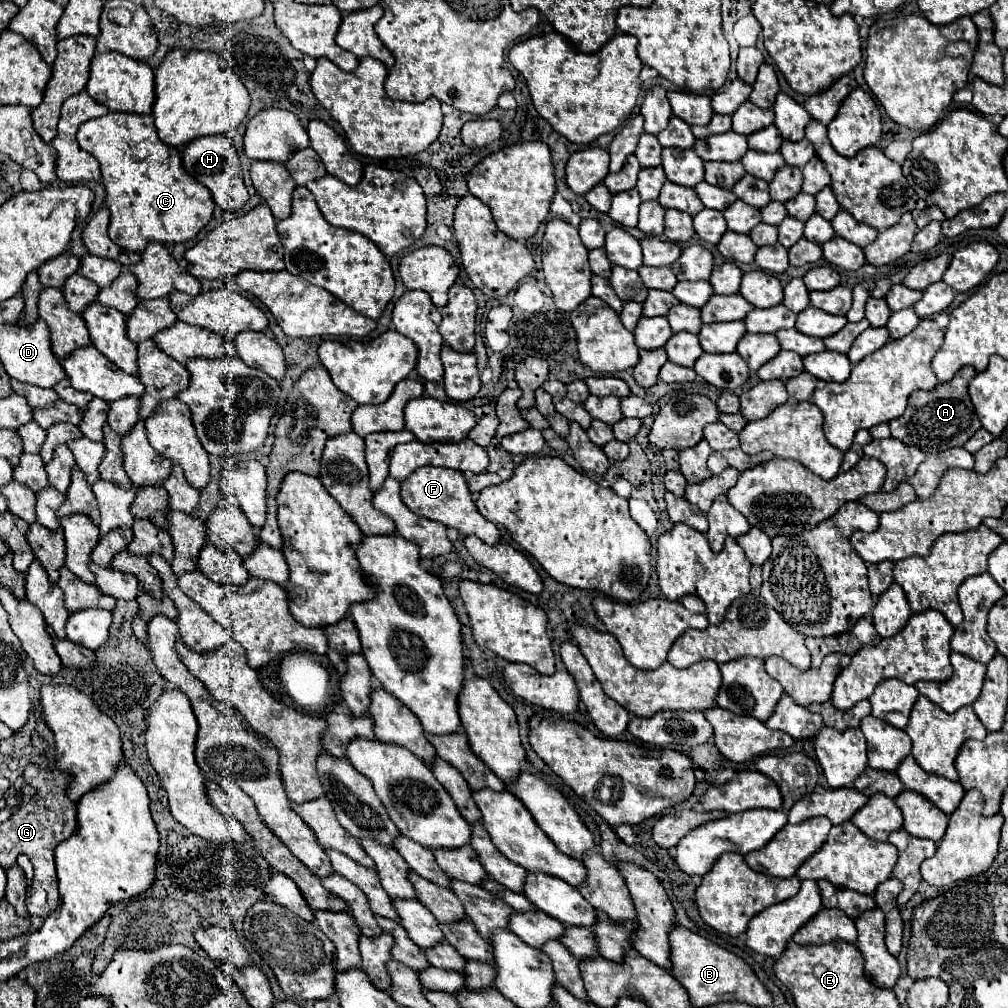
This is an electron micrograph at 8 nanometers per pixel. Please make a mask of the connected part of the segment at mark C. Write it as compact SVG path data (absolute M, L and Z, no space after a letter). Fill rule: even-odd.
M108 113L82 123L76 137L80 147L100 163L110 209L108 235L118 247L140 253L148 241L190 241L212 219L216 205L210 191L184 171L178 149L158 139L152 115Z

